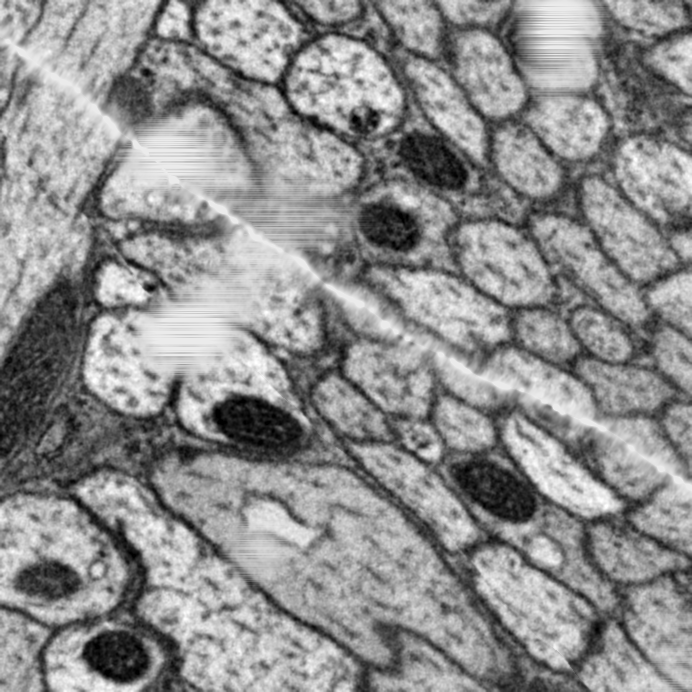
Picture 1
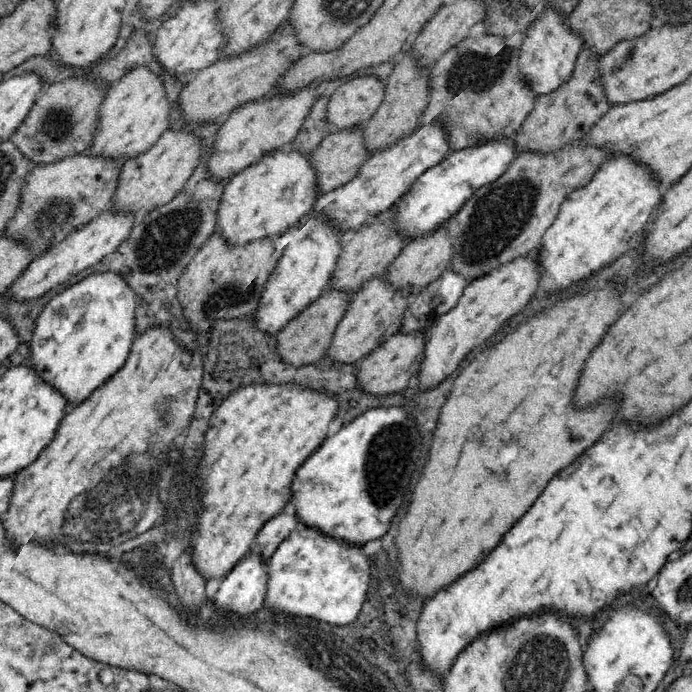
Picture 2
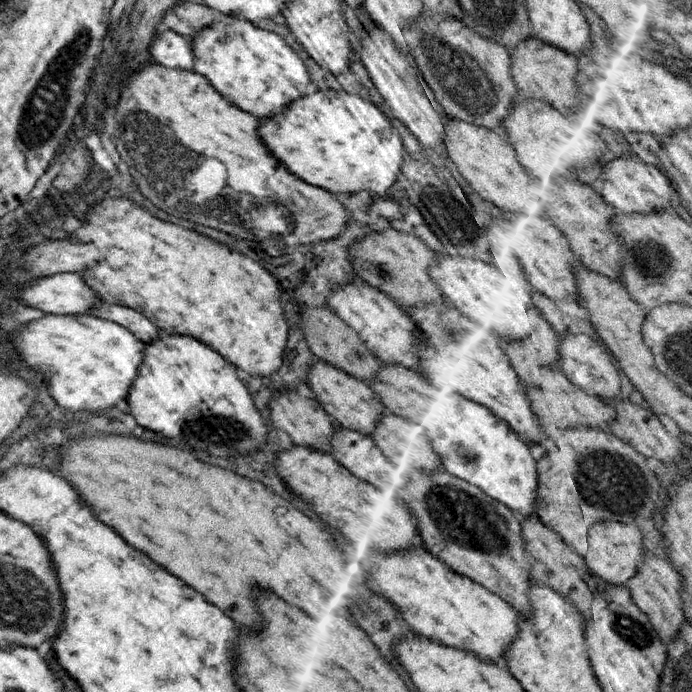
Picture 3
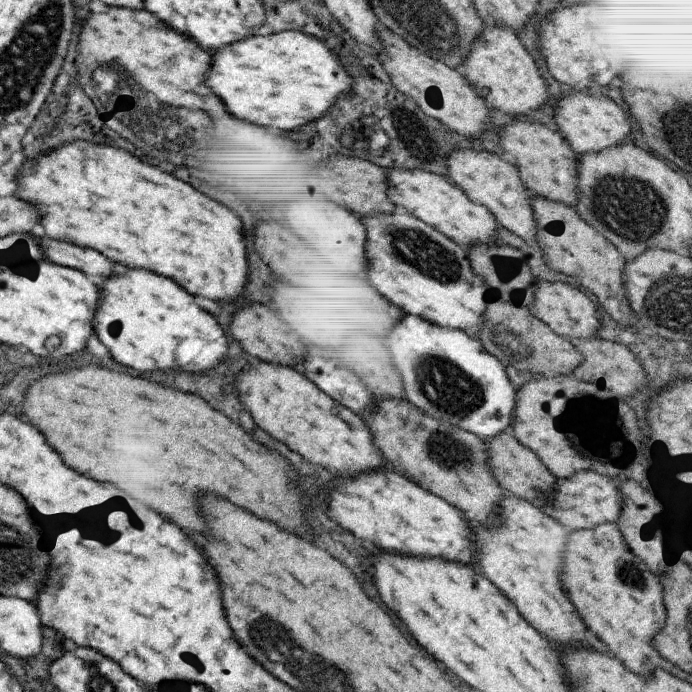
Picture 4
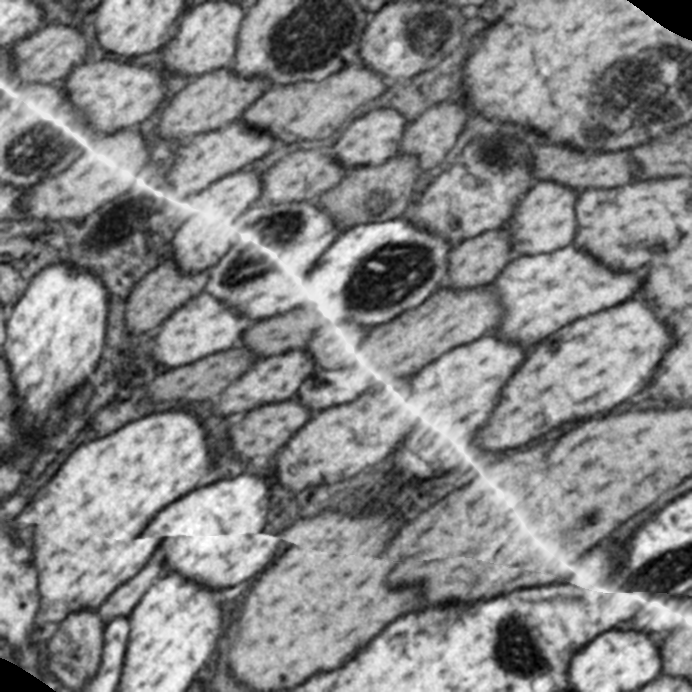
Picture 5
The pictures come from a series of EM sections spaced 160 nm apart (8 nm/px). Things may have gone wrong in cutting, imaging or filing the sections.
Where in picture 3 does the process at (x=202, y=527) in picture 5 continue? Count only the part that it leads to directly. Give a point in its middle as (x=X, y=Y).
(x=184, y=391)

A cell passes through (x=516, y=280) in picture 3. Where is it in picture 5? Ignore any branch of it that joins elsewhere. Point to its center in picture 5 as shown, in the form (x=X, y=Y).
(x=202, y=242)

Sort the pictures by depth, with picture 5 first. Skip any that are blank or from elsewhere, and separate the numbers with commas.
5, 4, 3, 2, 1

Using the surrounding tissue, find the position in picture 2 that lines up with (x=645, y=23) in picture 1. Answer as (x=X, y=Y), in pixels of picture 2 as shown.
(x=63, y=9)

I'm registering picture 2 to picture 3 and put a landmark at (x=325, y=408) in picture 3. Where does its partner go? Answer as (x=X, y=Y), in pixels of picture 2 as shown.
(x=353, y=367)

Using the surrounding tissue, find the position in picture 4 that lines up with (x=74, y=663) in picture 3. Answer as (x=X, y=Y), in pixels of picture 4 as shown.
(x=85, y=621)

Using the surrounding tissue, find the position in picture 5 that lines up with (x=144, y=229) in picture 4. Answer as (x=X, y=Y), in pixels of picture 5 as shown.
(x=147, y=480)

